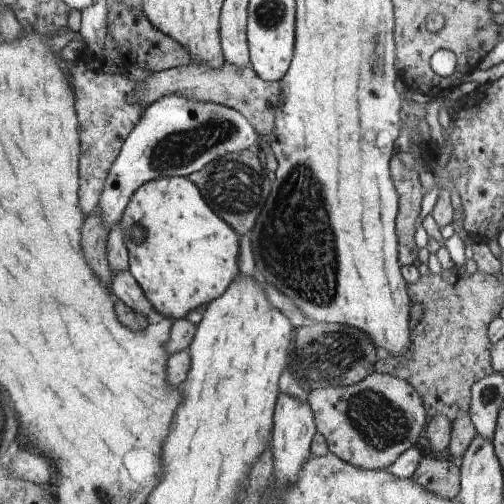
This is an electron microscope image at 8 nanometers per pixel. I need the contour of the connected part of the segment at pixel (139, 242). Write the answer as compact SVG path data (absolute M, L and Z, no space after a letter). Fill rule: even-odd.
M165 177L144 184L133 195L131 202L128 204L122 218L122 225L124 228L126 243L130 249L129 269L133 273L133 276L139 281L139 284L143 287L147 298L151 301L151 304L153 304L155 310L157 310L163 317L173 320L184 319L185 316L189 316L189 312L193 312L193 310L199 311L201 306L207 306L210 302L222 297L231 286L231 283L234 282L236 276L240 274L239 250L241 250L241 248L239 248L240 236L238 232L210 207L210 204L206 201L206 197L203 196L199 187L189 177Z

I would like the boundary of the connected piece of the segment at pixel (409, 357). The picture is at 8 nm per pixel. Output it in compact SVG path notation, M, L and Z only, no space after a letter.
M442 270L439 274L428 273L420 276L415 282L406 284L407 296L410 297L411 304L421 298L421 318L410 331L406 351L397 356L378 354L374 370L407 381L407 384L413 386L418 395L422 397L427 416L442 414L452 422L459 414L469 411L471 386L485 375L493 372L489 349L493 344L488 336L488 328L489 324L493 322L493 318L497 317L497 312L501 310L501 304L497 302L497 294L495 294L497 280L493 278L493 275L477 270L470 275L463 272L463 278L457 276L457 280L451 286L443 284L437 288L437 292L433 292L433 286L429 286L431 290L427 290L427 294L425 294L425 286L423 286L423 294L417 294L417 284L419 284L419 288L421 288L421 284L435 284L433 278L445 278L445 271Z

